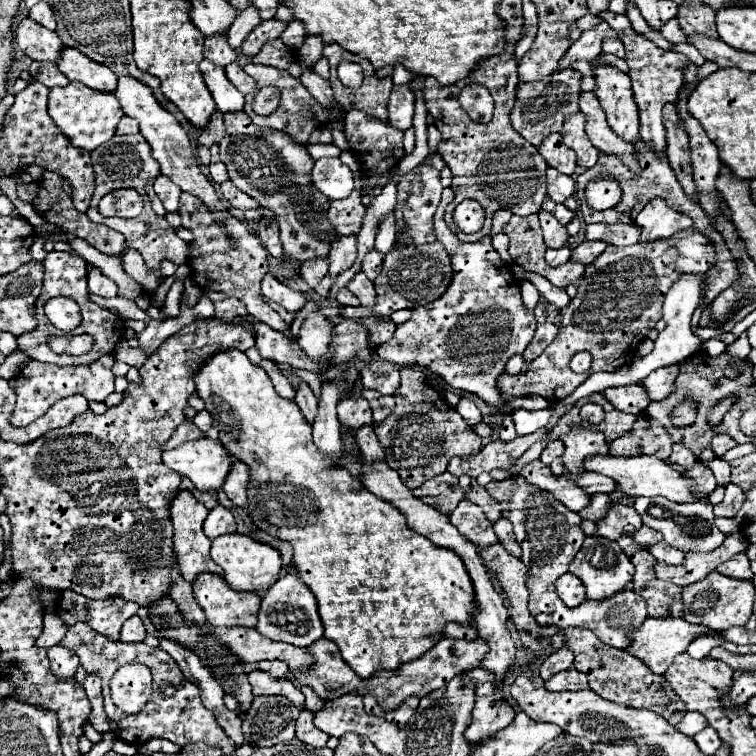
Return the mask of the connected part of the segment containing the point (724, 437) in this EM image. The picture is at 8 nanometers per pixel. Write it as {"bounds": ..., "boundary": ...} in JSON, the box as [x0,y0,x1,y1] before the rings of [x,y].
{"bounds":[713,434,737,456],"boundary":[[[717,434],[713,438],[713,452],[715,452],[715,456],[723,456],[727,450],[731,450],[735,446],[737,446],[737,442],[729,434]]]}

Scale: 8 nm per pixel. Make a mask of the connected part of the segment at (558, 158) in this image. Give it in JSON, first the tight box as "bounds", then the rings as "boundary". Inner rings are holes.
{"bounds":[539,134,575,174],"boundary":[[[549,134],[543,140],[543,146],[539,146],[539,154],[547,160],[551,168],[557,168],[563,174],[575,172],[575,152],[565,146],[561,134]]]}

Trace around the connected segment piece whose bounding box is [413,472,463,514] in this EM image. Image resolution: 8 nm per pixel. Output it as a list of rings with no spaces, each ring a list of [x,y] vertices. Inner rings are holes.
[[[449,472],[427,480],[423,486],[413,490],[413,494],[421,498],[425,504],[439,508],[443,514],[449,514],[457,506],[457,502],[463,500],[463,492],[459,490],[457,478]]]

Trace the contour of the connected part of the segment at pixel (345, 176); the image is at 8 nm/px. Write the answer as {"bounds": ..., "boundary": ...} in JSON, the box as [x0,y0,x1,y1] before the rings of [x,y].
{"bounds":[311,158,355,200],"boundary":[[[319,158],[311,178],[315,188],[329,200],[343,200],[355,188],[353,172],[339,158]]]}

